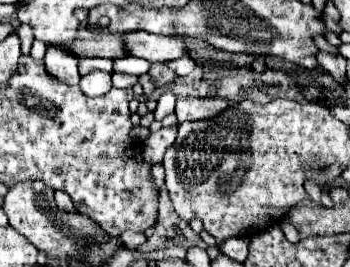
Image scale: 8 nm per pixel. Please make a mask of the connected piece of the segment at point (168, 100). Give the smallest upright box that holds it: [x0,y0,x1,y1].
[154,92,176,120]

